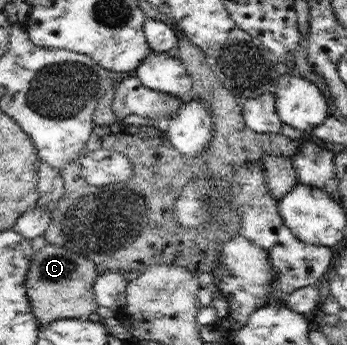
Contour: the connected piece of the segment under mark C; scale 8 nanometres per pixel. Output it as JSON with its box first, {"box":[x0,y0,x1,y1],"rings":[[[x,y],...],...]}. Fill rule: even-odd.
{"box":[25,244,99,327],"rings":[[[47,244],[40,251],[36,251],[25,283],[33,313],[40,327],[52,323],[57,318],[84,319],[95,312],[98,303],[95,301],[93,284],[99,275],[93,261],[68,249]]]}

